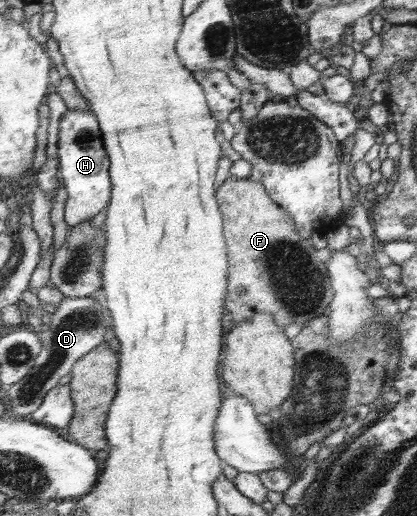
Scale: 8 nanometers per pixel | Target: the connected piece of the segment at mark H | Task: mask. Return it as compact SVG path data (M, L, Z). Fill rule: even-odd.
M68 111L59 123L57 157L61 182L64 185L67 201L64 220L68 227L77 226L83 221L98 215L112 201L113 184L110 176L111 161L105 148L104 137L96 115L88 111Z

